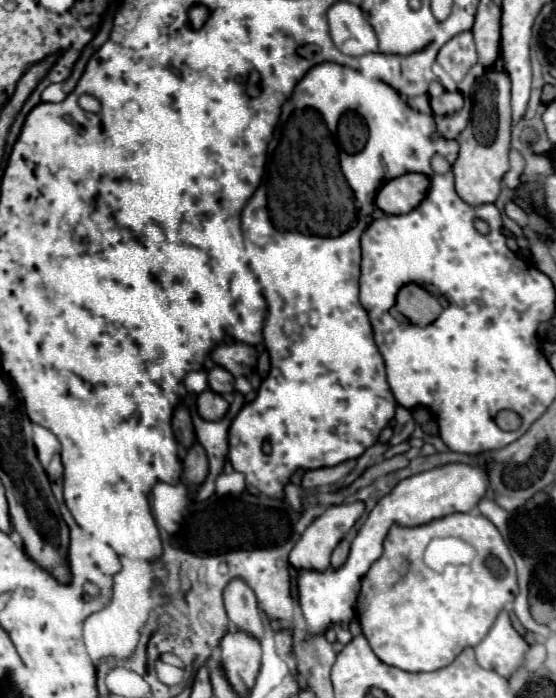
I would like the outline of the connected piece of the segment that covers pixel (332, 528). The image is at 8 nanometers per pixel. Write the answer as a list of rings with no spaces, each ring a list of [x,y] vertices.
[[[362,502],[330,506],[300,536],[290,552],[290,564],[296,570],[304,566],[312,566],[312,570],[328,570],[332,550],[336,548],[340,538],[344,538],[344,534],[354,526],[362,512]]]

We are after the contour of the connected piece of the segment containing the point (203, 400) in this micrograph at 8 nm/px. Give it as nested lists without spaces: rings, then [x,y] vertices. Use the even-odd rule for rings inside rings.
[[[204,390],[198,396],[196,406],[198,406],[198,414],[204,420],[220,420],[228,410],[228,402],[220,394],[216,394],[212,390]]]

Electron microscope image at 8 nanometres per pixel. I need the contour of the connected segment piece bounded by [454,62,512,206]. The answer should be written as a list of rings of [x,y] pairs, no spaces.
[[[494,64],[488,70],[488,80],[496,86],[496,102],[500,108],[500,124],[498,124],[498,132],[496,132],[496,140],[488,146],[480,144],[474,138],[472,132],[472,124],[468,124],[460,134],[458,134],[458,144],[460,144],[460,152],[458,158],[454,162],[454,176],[456,176],[456,192],[458,196],[472,204],[472,206],[480,206],[486,202],[496,202],[498,194],[500,194],[500,182],[504,172],[508,170],[508,150],[510,150],[510,128],[512,128],[512,112],[510,112],[510,76],[506,74],[506,70],[502,68],[502,64]]]

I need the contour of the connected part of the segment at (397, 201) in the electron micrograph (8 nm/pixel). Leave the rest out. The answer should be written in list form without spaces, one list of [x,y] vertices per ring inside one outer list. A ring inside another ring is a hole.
[[[404,174],[388,180],[376,194],[376,206],[386,214],[406,214],[414,210],[428,190],[428,178],[422,174]]]

